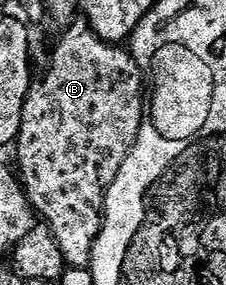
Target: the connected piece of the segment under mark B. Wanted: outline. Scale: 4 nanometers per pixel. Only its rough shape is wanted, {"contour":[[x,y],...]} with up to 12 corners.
{"contour":[[85,20],[24,100],[22,187],[89,267],[144,79]]}

